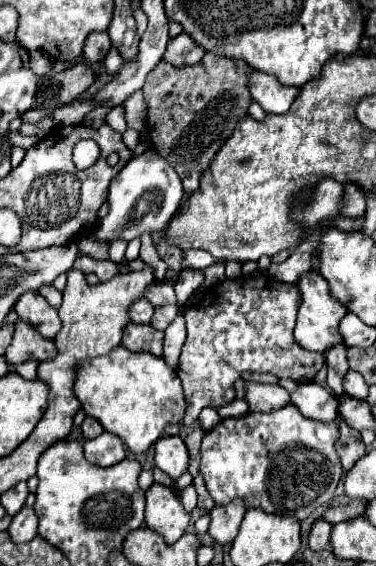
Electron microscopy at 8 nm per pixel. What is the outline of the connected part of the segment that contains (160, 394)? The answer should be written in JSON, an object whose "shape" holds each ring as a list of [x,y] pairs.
{"shape":[[[119,345],[109,355],[77,363],[77,371],[75,393],[85,415],[97,419],[105,431],[119,435],[133,453],[145,453],[167,425],[183,421],[187,407],[181,381],[161,357],[131,353]]]}

